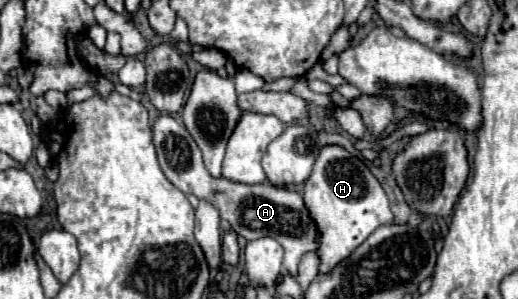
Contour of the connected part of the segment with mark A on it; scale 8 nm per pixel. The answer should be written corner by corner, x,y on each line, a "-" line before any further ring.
158,115
152,125
152,143
156,147
158,163
166,175
166,179
178,187
186,195
196,195
198,199
206,199
220,209
222,219
230,221
234,231
246,241
254,241
258,237
274,237
284,249
284,269
292,275
298,269
298,261
306,251
314,251
318,247
316,237
318,229
308,215
308,209
302,197
296,191
286,187
276,187
270,183
260,185
242,185
228,181
224,177
214,179
204,163
196,141
190,137
184,125
180,125
172,115

